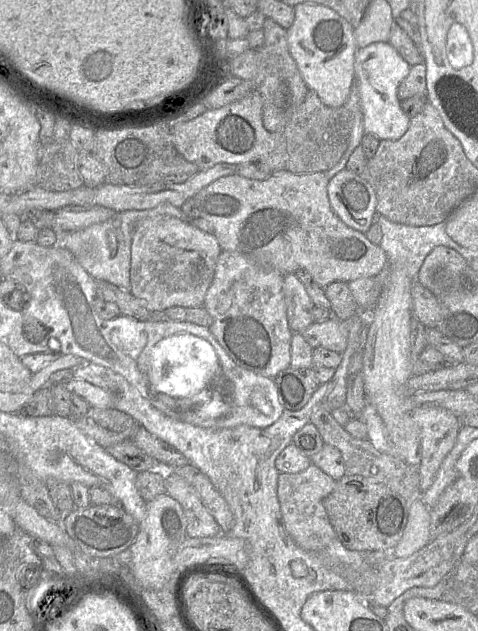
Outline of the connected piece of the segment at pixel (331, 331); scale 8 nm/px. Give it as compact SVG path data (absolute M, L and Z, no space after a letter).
M331 317L321 323L313 323L300 333L314 349L322 347L342 354L348 343L347 323Z

